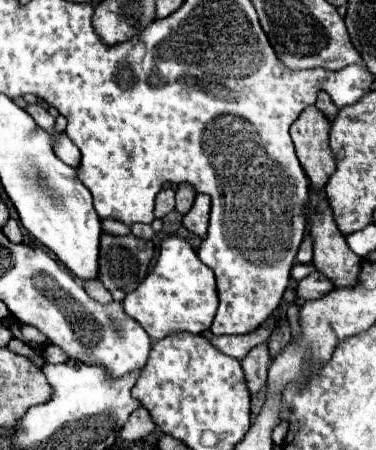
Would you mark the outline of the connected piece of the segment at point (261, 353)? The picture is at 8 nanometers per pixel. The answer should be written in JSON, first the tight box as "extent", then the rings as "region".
{"extent":[242,342,270,396],"region":[[[266,342],[252,348],[248,352],[248,356],[242,360],[244,378],[246,378],[246,386],[248,386],[250,396],[256,396],[264,388],[266,374],[268,374],[268,364],[270,364],[270,356],[268,356]]]}

